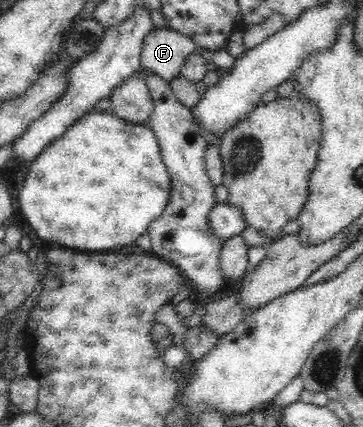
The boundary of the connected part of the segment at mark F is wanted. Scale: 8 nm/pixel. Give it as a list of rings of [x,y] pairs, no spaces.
[[[153,29],[145,37],[140,53],[139,70],[170,83],[180,76],[187,56],[195,51],[196,43],[171,29]]]

